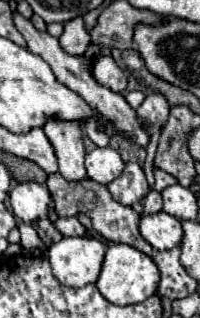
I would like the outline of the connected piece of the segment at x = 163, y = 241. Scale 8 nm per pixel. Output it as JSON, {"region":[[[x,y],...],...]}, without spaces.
{"region":[[[164,211],[154,215],[142,215],[140,233],[156,251],[168,251],[180,247],[184,235],[180,221]]]}

